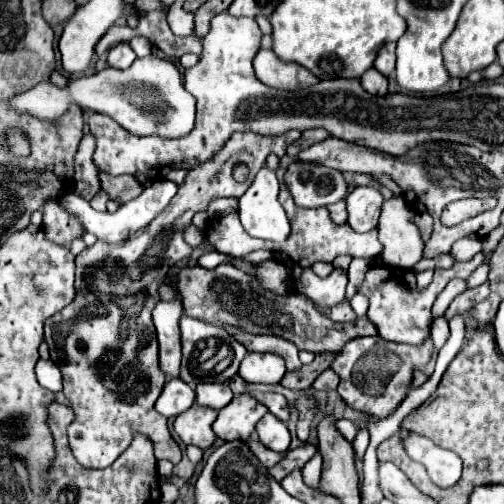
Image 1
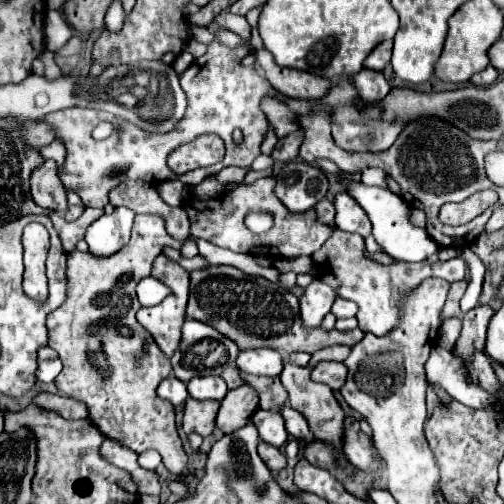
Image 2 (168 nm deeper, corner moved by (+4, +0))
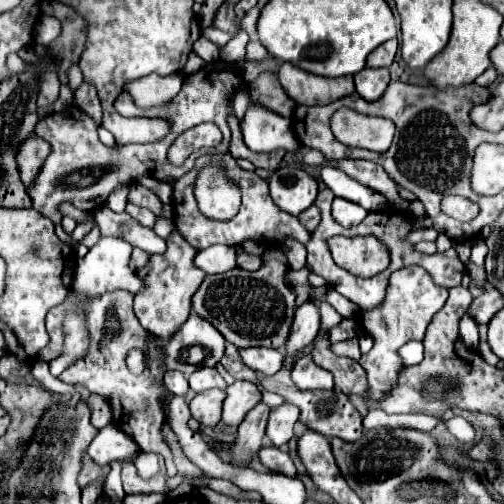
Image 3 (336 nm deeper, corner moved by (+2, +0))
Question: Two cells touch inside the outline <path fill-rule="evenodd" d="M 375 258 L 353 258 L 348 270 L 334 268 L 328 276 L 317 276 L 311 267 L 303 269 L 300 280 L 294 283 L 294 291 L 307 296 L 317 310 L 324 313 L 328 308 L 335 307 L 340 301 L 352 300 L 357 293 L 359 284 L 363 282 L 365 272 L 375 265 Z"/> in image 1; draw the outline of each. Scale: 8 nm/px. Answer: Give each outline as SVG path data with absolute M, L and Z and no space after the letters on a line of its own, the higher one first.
M353 258L350 265L348 266L347 271L347 286L345 289L345 299L348 302L352 300L353 296L357 293L357 288L359 284L363 282L363 278L365 276L365 272L369 270L370 266L375 265L377 263L377 259L375 258Z
M311 267L304 268L302 272L300 280L294 283L294 291L307 296L320 312L324 313L345 299L345 286L348 284L346 270L334 268L323 278L317 276Z

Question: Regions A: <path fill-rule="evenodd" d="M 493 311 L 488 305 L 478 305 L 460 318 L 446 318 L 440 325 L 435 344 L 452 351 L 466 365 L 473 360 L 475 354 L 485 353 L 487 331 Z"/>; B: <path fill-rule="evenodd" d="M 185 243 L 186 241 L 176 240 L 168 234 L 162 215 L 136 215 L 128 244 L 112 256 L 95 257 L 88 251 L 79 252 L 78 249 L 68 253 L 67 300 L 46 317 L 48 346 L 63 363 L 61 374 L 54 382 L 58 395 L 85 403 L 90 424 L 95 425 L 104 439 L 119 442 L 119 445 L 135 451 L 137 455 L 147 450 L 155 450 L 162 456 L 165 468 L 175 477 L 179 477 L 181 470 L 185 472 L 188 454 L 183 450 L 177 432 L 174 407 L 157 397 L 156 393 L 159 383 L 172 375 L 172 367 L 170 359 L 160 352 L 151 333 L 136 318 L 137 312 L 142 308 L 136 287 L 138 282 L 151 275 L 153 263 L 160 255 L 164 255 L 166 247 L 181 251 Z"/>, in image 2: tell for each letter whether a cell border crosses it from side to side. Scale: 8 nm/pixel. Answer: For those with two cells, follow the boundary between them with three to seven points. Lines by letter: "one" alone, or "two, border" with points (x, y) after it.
A: two, border (459, 318), (461, 322), (460, 331), (452, 351)
B: one

